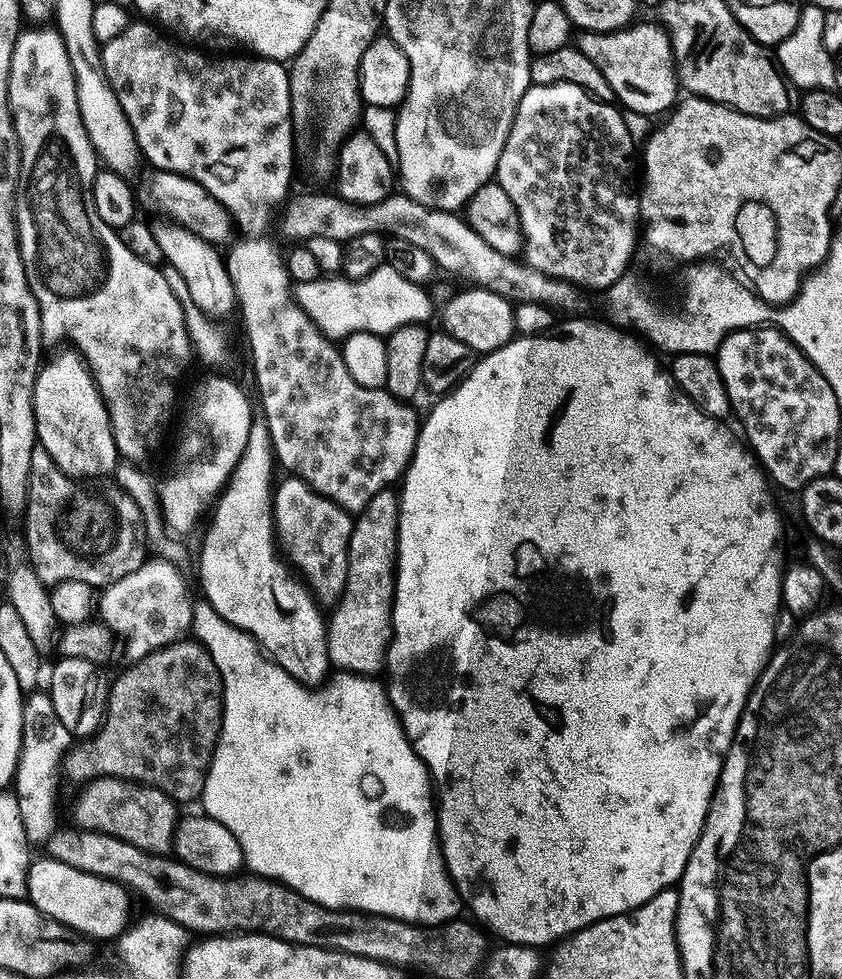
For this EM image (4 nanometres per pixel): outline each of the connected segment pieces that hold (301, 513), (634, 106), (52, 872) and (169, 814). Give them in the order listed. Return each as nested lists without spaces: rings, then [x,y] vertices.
[[[289,475],[275,485],[272,516],[276,520],[276,539],[287,563],[308,586],[309,592],[324,606],[335,605],[344,593],[348,569],[348,539],[354,523],[353,513],[316,492],[299,476]]]
[[[634,22],[617,32],[581,31],[574,44],[586,54],[586,58],[590,58],[590,62],[594,62],[594,66],[598,66],[598,70],[602,70],[602,78],[610,82],[613,97],[627,111],[656,118],[659,112],[667,113],[677,103],[676,59],[668,31],[656,22],[640,23]]]
[[[47,858],[33,859],[28,867],[26,898],[42,915],[57,920],[59,924],[65,924],[67,928],[92,942],[108,939],[111,941],[119,937],[130,923],[130,915],[128,916],[130,893],[123,884],[115,884],[102,876],[74,870],[74,866],[66,866],[66,862]]]
[[[100,776],[96,780],[87,781],[84,788],[76,796],[72,804],[72,816],[75,827],[86,832],[101,832],[114,838],[122,838],[122,842],[130,842],[130,846],[138,846],[143,852],[168,854],[172,852],[172,839],[176,833],[178,815],[177,801],[167,796],[162,790],[152,788],[148,784],[138,784],[130,780],[119,780],[113,776]]]

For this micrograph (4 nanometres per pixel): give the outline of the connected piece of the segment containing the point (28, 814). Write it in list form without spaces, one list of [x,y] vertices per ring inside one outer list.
[[[35,690],[25,697],[23,706],[23,738],[22,750],[19,754],[19,762],[16,767],[15,778],[12,783],[12,790],[15,790],[14,802],[19,808],[19,813],[22,817],[22,824],[26,829],[27,840],[31,845],[45,845],[49,837],[53,835],[58,827],[56,821],[56,802],[55,788],[60,779],[60,767],[63,759],[71,748],[74,737],[71,732],[66,730],[62,720],[58,718],[58,714],[54,711],[51,695],[43,690]]]

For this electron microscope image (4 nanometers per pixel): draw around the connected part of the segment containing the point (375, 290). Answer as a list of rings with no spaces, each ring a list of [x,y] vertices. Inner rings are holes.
[[[385,262],[357,280],[345,279],[340,274],[328,274],[314,281],[297,283],[294,299],[323,336],[333,342],[340,342],[355,332],[369,332],[386,338],[402,326],[428,322],[434,316],[428,290],[427,287],[402,278],[402,274],[398,274],[392,264]]]

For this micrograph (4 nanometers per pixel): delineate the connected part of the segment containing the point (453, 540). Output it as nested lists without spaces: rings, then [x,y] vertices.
[[[564,318],[561,324],[559,321],[539,336],[517,335],[506,346],[481,355],[464,379],[452,391],[443,393],[437,399],[440,401],[429,410],[428,417],[423,417],[412,460],[398,484],[400,509],[396,534],[396,588],[392,594],[392,640],[388,643],[388,652],[382,665],[383,671],[388,671],[388,700],[400,717],[400,725],[404,727],[404,733],[418,758],[428,768],[434,781],[434,792],[438,797],[434,804],[434,815],[440,852],[461,901],[493,937],[501,936],[499,939],[505,944],[526,944],[537,950],[543,949],[543,944],[555,945],[565,936],[602,918],[634,910],[642,906],[642,902],[650,902],[650,898],[654,898],[654,894],[662,889],[679,885],[686,862],[690,862],[690,854],[704,829],[712,795],[716,793],[716,783],[720,780],[720,771],[724,769],[724,755],[730,750],[748,695],[752,693],[752,688],[777,647],[775,622],[782,609],[780,595],[782,576],[786,571],[784,556],[780,553],[784,520],[772,497],[773,485],[747,443],[737,433],[736,437],[724,425],[723,419],[706,414],[692,399],[674,390],[669,373],[660,369],[659,362],[652,357],[653,349],[639,335],[623,327],[615,328],[612,324],[595,324],[592,320],[580,319],[584,318]]]

